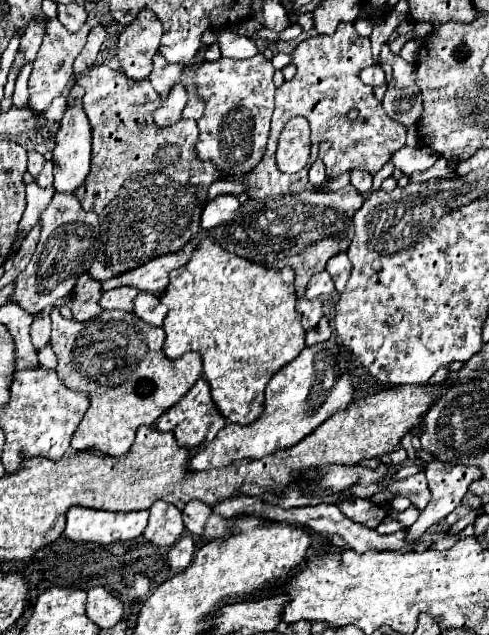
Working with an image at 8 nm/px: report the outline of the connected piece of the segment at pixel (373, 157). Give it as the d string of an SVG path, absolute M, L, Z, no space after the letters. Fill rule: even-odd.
M339 23L335 35L311 37L293 51L293 65L297 67L297 75L291 81L285 81L285 85L279 87L275 93L275 111L271 121L267 153L253 175L239 179L241 185L247 185L247 193L253 199L277 197L277 195L305 189L307 169L293 175L285 175L277 169L277 163L275 163L277 141L283 131L283 125L297 115L309 121L311 143L315 151L319 149L321 141L329 141L333 145L331 151L327 151L321 157L327 167L327 177L331 179L353 169L377 173L389 161L391 153L399 151L405 145L405 127L385 115L381 101L377 101L373 95L373 87L363 85L363 81L359 79L359 73L373 63L375 61L371 55L369 39L357 35L351 23ZM351 107L359 109L359 117L355 121L347 117Z

